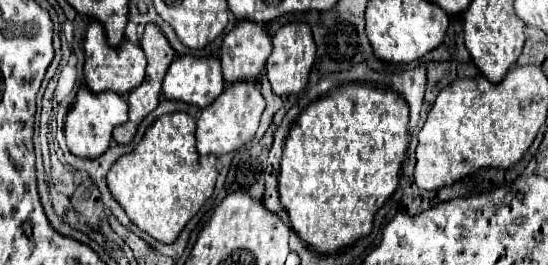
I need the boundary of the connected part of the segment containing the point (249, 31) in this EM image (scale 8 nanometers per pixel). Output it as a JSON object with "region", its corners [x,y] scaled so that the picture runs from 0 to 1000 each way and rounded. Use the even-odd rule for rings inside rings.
{"region":[[[434,79],[405,155],[405,283],[416,313],[467,306],[496,200],[489,125],[467,79]]]}

